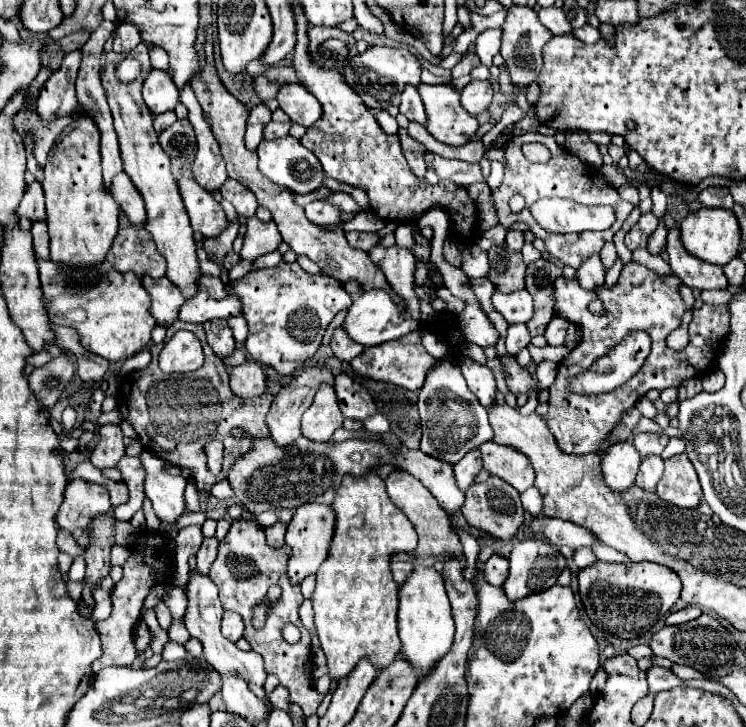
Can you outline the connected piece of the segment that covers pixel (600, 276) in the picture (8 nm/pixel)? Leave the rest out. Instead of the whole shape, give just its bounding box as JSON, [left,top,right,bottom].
[578,256,606,290]

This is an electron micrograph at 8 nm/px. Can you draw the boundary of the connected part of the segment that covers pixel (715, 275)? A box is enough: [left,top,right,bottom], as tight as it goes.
[668,228,728,290]

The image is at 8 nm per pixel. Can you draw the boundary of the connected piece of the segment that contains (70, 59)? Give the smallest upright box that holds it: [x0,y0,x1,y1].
[38,50,80,122]

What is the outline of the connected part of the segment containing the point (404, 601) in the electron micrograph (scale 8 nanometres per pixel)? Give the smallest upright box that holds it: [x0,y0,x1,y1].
[398,564,454,676]

